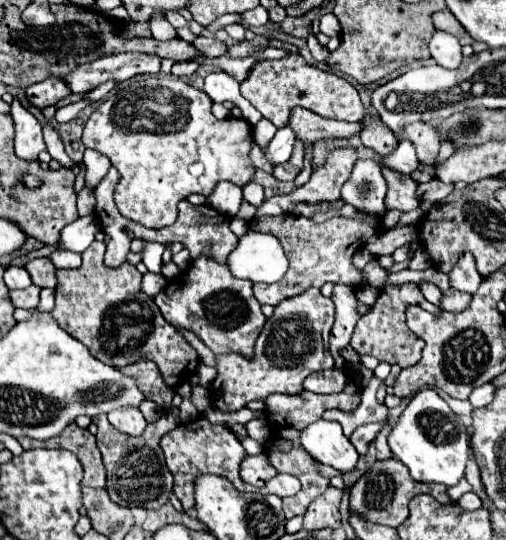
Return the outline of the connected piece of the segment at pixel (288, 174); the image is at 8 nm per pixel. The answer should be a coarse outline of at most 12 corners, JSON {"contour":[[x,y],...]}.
{"contour":[[296,143],[290,161],[274,167],[274,177],[294,181],[302,169],[302,145]]}

